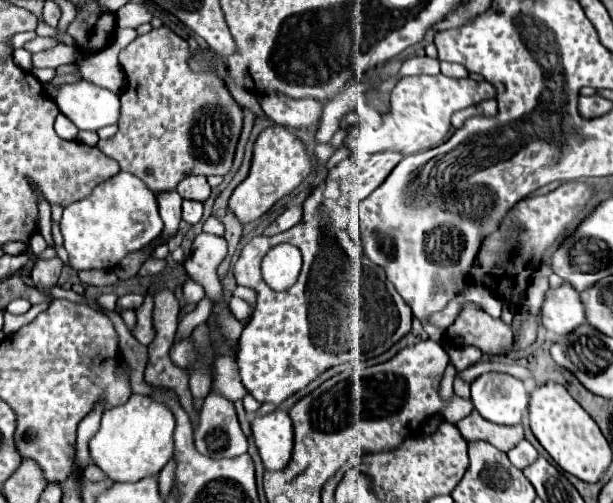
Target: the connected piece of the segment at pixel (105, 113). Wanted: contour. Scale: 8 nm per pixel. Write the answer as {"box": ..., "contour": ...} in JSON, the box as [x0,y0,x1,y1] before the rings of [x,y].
{"box":[54,80,118,130],"contour":[[[78,80],[74,84],[60,84],[54,92],[54,102],[80,130],[98,130],[108,124],[118,124],[118,94],[92,82]]]}

